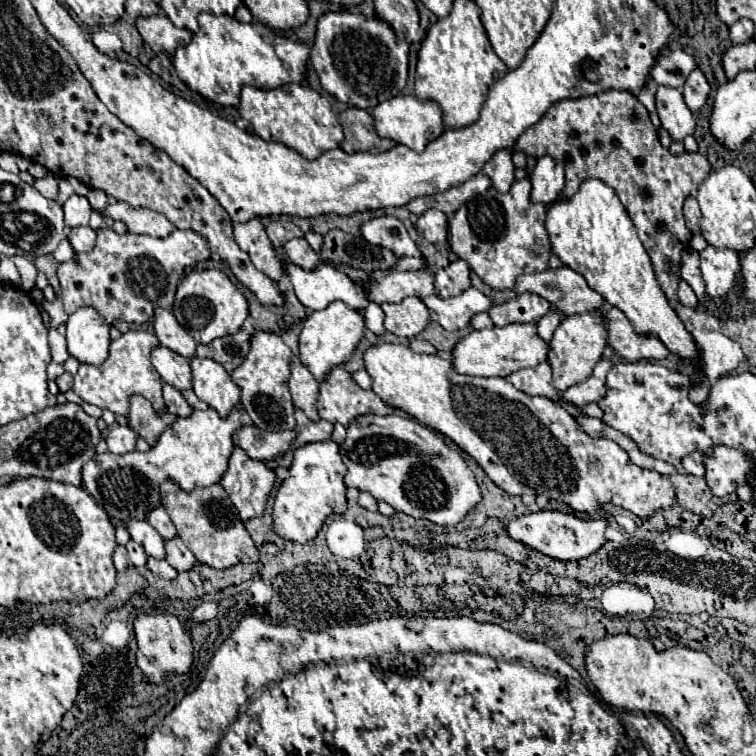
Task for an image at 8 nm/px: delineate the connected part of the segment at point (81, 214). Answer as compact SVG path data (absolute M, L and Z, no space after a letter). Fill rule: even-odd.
M74 194L64 202L64 218L66 218L66 226L70 228L88 226L90 214L92 214L92 208L84 196Z

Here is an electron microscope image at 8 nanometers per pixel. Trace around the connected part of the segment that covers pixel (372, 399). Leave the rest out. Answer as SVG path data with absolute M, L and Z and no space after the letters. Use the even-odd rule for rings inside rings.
M340 366L334 368L320 384L318 414L322 420L328 420L332 424L340 422L348 428L356 416L386 416L390 412L392 410L372 390L362 390L354 382L354 378Z

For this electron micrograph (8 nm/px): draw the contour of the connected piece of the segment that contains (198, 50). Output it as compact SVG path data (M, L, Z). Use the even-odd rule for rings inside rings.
M202 12L198 22L200 32L194 34L188 46L176 50L174 68L180 80L206 100L220 106L238 106L242 86L274 90L292 82L300 84L306 78L310 60L310 46L306 42L294 42L260 22L242 24L232 16Z

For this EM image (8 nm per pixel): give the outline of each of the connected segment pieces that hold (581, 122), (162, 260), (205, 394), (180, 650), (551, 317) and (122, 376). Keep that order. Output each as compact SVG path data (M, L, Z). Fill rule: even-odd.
M606 90L596 96L556 102L538 124L518 138L512 150L532 158L552 156L562 162L566 168L564 198L574 196L580 184L590 178L598 178L614 188L652 258L660 288L668 300L678 300L680 256L692 236L686 228L682 204L688 196L696 196L700 182L712 170L706 156L698 152L672 156L662 148L650 114L626 90Z
M98 228L96 244L90 252L74 254L72 260L58 266L60 298L68 314L82 306L92 306L106 326L112 326L116 320L144 324L156 308L172 308L182 272L208 258L210 248L196 232L174 230L168 238L152 238L130 232L118 236L112 228Z
M192 358L192 376L196 396L226 418L240 406L240 388L230 380L230 374L214 360Z
M170 614L138 616L136 618L136 642L138 642L138 652L148 654L148 660L136 660L136 664L150 684L160 684L162 676L166 676L168 672L186 674L190 670L192 642L176 616L170 616Z
M552 306L552 310L536 324L536 326L538 326L538 336L540 336L544 342L550 342L554 330L558 328L558 324L560 324L560 314L558 314L558 310Z
M130 330L122 334L118 340L110 344L110 356L102 366L90 366L90 364L80 364L76 376L74 376L74 386L72 390L88 404L96 404L100 408L108 408L116 416L128 416L130 408L130 396L138 394L144 396L156 410L156 414L164 412L164 400L162 400L162 378L152 366L150 352L160 346L158 338L150 332L144 330Z

